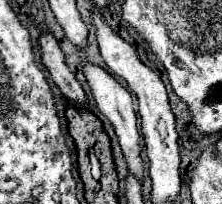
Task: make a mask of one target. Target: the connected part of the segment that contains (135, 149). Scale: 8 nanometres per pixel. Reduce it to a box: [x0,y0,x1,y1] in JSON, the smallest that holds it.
[82,61,142,179]

